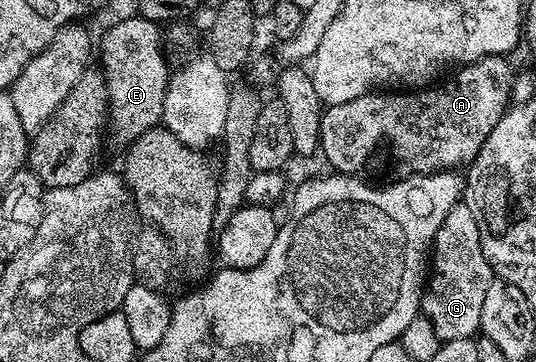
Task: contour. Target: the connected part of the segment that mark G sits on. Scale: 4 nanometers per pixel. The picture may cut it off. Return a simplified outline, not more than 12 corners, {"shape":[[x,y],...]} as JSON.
{"shape":[[471,208],[447,212],[420,313],[441,342],[480,331],[495,275]]}

